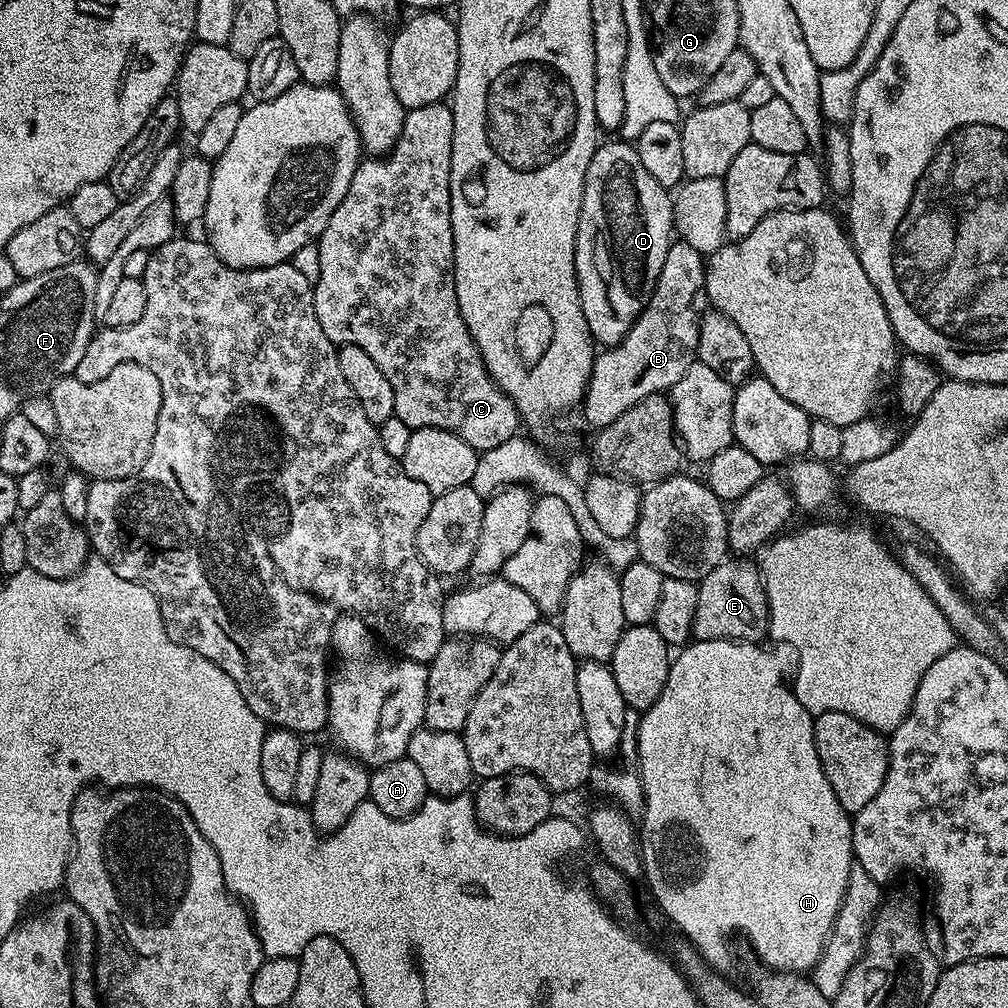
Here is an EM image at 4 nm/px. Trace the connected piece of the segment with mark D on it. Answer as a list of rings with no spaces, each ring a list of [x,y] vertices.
[[[601,143],[594,158],[590,158],[576,235],[576,281],[580,287],[582,314],[586,314],[586,326],[590,326],[593,341],[600,346],[617,344],[630,326],[634,326],[652,296],[658,274],[662,274],[662,262],[666,262],[666,250],[674,239],[673,197],[669,189],[650,178],[631,143],[619,143]]]

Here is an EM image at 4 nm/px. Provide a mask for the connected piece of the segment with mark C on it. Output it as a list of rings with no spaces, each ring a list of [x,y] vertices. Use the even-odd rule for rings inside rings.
[[[441,102],[430,106],[409,108],[404,114],[404,125],[398,142],[388,151],[388,155],[379,158],[361,159],[360,165],[354,170],[354,178],[350,178],[350,190],[346,190],[346,198],[338,202],[338,210],[330,214],[330,222],[319,236],[320,277],[314,282],[312,297],[314,298],[314,314],[318,314],[318,322],[326,338],[337,346],[349,344],[358,346],[370,354],[370,359],[376,363],[378,370],[386,374],[390,387],[394,389],[395,416],[402,418],[406,426],[413,430],[418,428],[437,428],[450,430],[462,438],[462,442],[470,442],[470,446],[482,453],[494,450],[494,446],[502,446],[502,442],[521,431],[522,421],[520,411],[514,402],[492,381],[486,366],[480,357],[478,346],[458,310],[458,294],[454,286],[454,234],[450,222],[450,162],[452,161],[452,135],[454,134],[454,118],[451,107]]]

